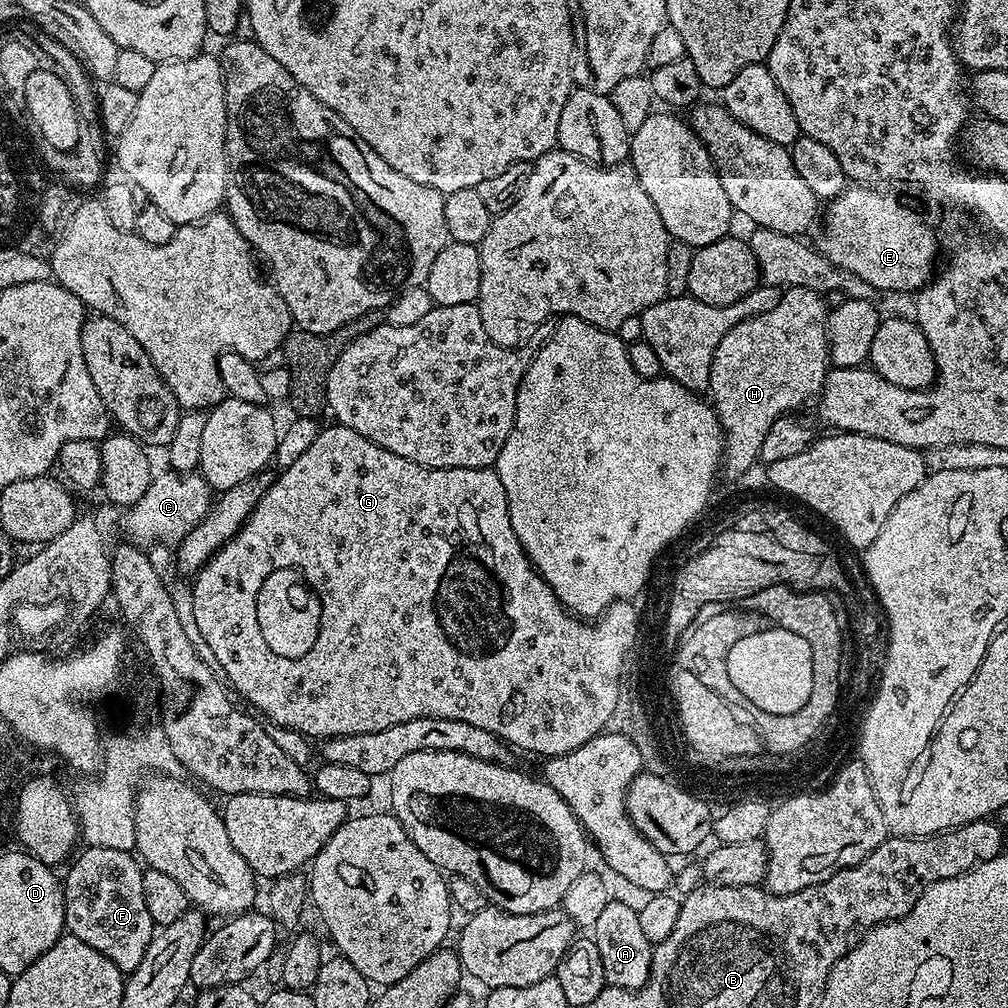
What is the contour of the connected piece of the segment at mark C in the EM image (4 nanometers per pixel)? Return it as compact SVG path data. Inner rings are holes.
M164 470L161 476L160 473L153 475L146 494L142 494L140 501L123 513L124 532L128 535L125 537L137 546L148 546L146 544L152 544L155 540L161 540L164 544L172 544L171 546L179 545L180 540L186 538L186 534L190 534L190 530L198 526L198 522L202 522L202 518L212 508L213 503L214 490L204 481L203 476Z

